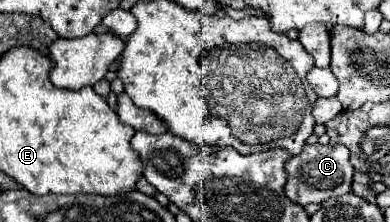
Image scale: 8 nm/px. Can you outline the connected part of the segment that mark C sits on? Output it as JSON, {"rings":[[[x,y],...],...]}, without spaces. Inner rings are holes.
{"rings":[[[305,145],[305,149],[295,155],[285,165],[289,179],[285,185],[285,195],[297,203],[297,205],[309,205],[309,203],[323,203],[329,197],[339,197],[351,191],[351,177],[353,167],[349,163],[349,149],[345,145]]]}

